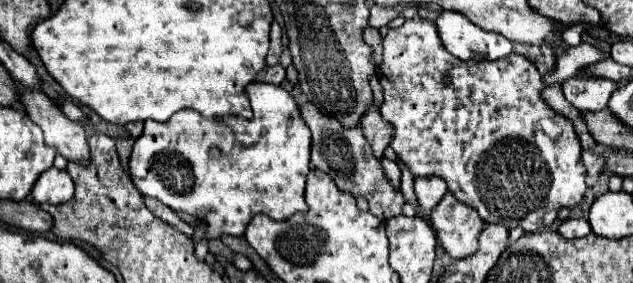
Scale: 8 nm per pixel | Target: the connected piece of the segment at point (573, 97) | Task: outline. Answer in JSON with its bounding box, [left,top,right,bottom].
[563,78,617,110]

